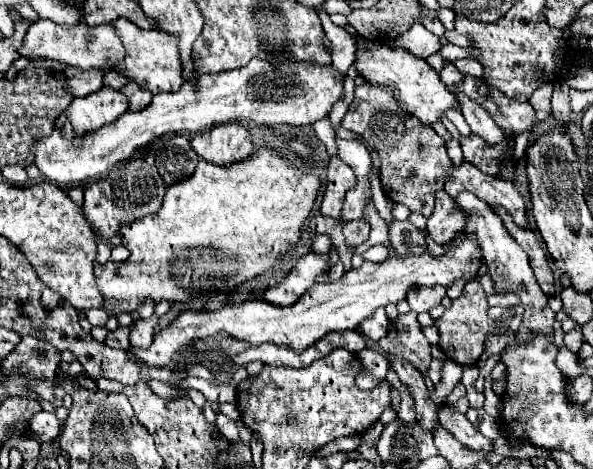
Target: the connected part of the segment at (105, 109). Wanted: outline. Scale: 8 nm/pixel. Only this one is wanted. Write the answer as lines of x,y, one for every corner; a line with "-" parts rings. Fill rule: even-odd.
105,86
103,90
93,92
85,98
75,98
71,106
57,118
55,126
63,128
65,122
71,122
75,132
73,144
81,146
85,134
115,122
123,112
127,112
127,108
127,98
121,92

